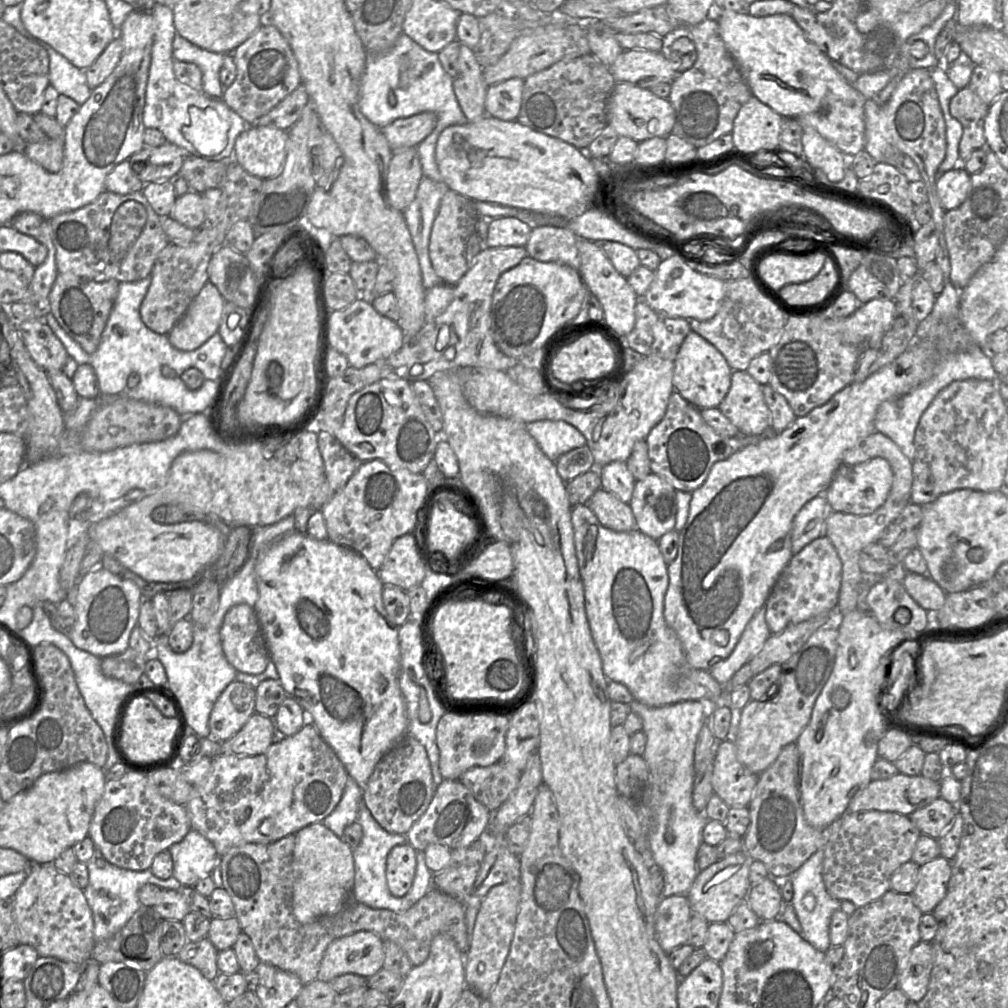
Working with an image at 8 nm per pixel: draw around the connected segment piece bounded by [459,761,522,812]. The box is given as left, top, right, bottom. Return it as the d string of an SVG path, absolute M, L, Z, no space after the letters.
M499 761L487 767L472 767L459 777L459 781L472 792L477 801L495 812L517 788L521 773Z

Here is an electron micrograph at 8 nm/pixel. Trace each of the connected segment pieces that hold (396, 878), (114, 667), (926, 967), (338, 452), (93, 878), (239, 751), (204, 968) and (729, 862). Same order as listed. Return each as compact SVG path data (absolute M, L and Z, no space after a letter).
M404 843L393 847L386 864L386 879L390 893L395 897L403 897L411 889L417 865L417 851Z
M128 647L121 654L101 658L101 669L106 677L134 685L144 673L148 658Z
M919 941L910 951L898 980L899 989L911 1002L917 1003L925 996L932 968L932 944Z
M325 430L318 432L318 446L322 455L325 475L334 491L342 489L362 463Z
M95 848L92 857L85 863L88 870L88 885L83 889L87 903L92 911L95 941L103 940L120 930L142 906L138 898L138 890L145 884L153 884L161 888L161 879L150 869L132 871L109 863Z
M255 712L229 739L229 751L239 756L262 754L272 744L273 730L271 719Z
M205 937L197 942L187 942L177 957L197 968L208 980L214 981L220 973L217 967L218 952L211 941Z
M743 851L730 854L698 872L686 894L691 911L708 923L727 922L737 905L746 900L751 888L749 869L751 860Z

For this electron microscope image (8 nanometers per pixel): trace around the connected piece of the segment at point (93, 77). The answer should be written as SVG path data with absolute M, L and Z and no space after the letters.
M119 36L107 45L94 63L85 70L87 84L91 90L103 83L118 64L123 51L123 42Z

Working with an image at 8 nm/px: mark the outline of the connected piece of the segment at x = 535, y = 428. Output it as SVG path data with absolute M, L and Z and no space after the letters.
M563 420L529 422L526 429L545 455L554 462L561 455L586 445L585 436L575 426Z

